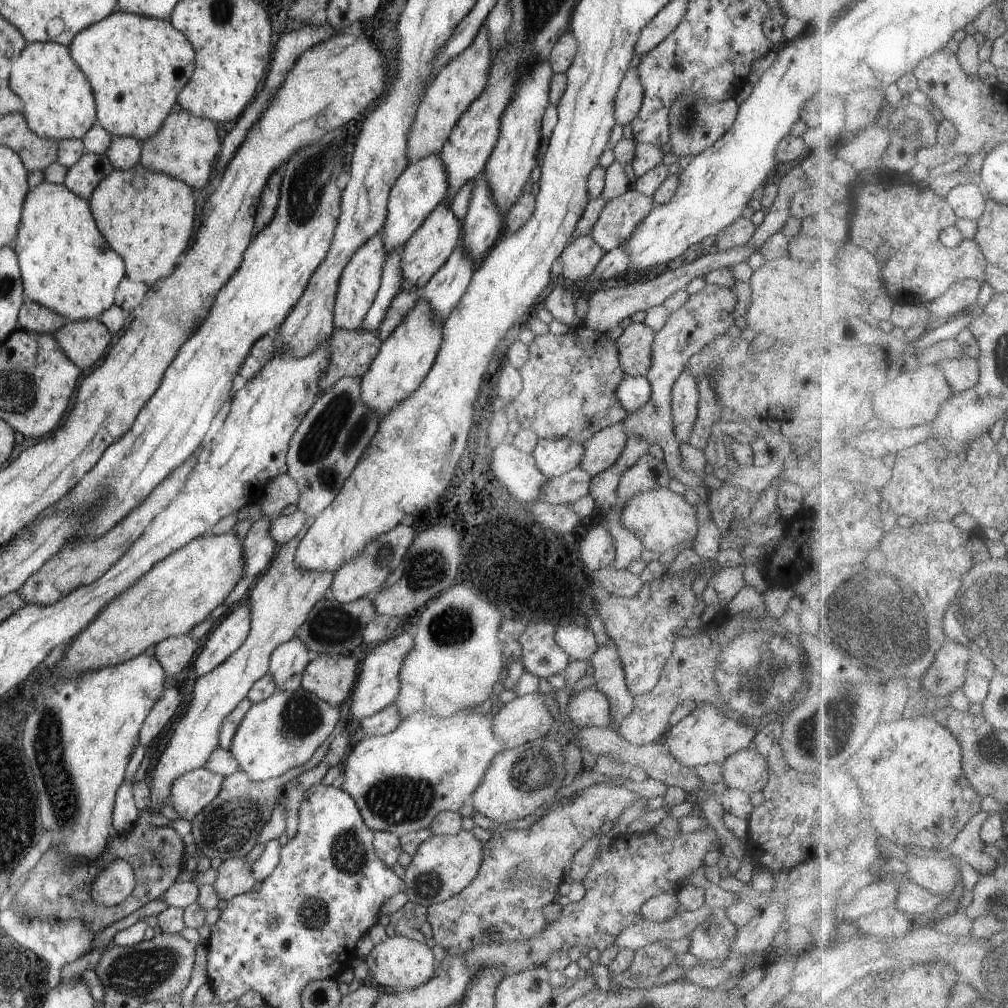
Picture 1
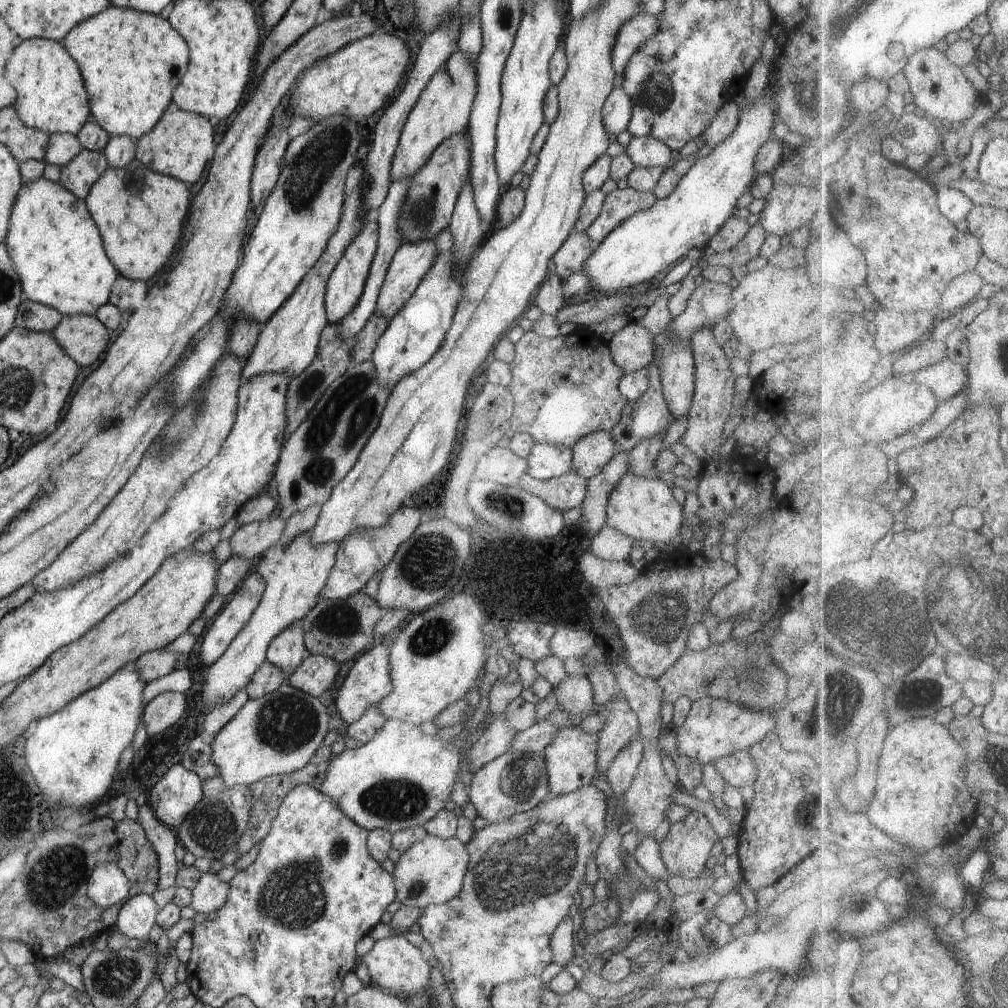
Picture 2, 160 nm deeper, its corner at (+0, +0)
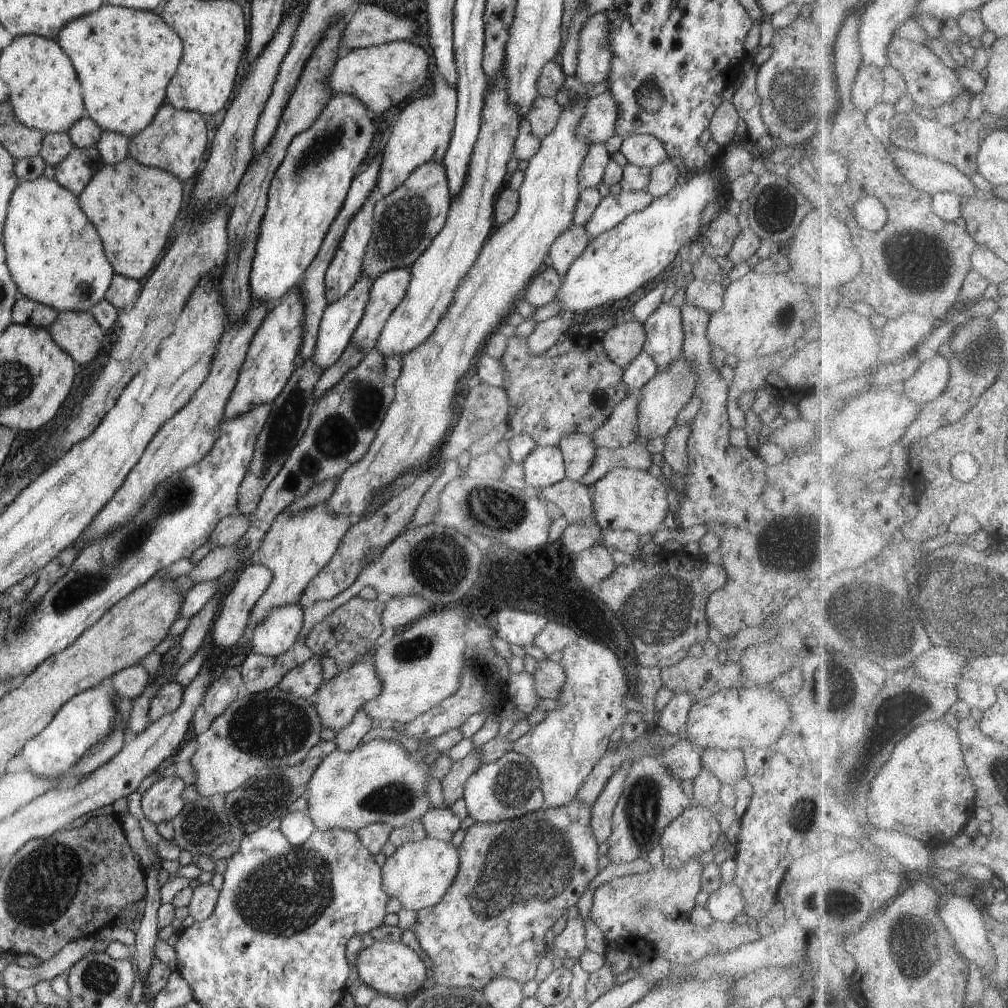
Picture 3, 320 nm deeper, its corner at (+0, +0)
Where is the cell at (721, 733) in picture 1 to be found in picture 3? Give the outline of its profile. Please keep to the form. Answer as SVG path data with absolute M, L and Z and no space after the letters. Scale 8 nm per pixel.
M756 687L724 689L709 698L696 701L690 708L688 720L682 729L684 738L700 750L744 751L768 748L782 736L788 726L788 702L774 690Z

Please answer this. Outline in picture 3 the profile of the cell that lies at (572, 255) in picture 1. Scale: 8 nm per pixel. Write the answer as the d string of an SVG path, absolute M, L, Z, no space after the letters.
M573 225L566 232L562 232L562 235L554 240L550 251L552 268L555 272L564 278L568 268L586 250L590 242L585 226Z

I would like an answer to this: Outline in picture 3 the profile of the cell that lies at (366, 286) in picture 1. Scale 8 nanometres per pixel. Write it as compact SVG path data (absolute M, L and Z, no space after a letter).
M372 194L366 202L366 206L362 206L362 210L351 219L350 226L347 227L346 234L342 236L342 242L339 243L338 250L331 259L330 266L325 273L325 298L329 304L334 304L344 298L350 292L350 289L356 281L363 275L364 256L372 238L374 226L374 208L379 196Z

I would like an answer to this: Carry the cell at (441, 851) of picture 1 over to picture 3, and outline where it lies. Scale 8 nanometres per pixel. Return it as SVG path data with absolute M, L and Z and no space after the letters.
M424 838L397 848L381 868L382 888L391 898L397 898L402 909L420 911L435 906L444 898L460 870L460 852L452 842Z

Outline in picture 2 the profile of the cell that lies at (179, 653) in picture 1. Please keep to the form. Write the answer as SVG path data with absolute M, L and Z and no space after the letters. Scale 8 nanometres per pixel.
M150 651L137 658L130 668L137 671L138 676L145 682L162 678L175 670L177 665L175 652Z

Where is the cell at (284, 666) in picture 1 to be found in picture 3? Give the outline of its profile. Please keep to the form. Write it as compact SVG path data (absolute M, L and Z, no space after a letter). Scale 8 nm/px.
M286 604L274 608L268 618L254 630L252 651L266 657L284 654L299 641L298 634L304 624L303 608L298 604Z

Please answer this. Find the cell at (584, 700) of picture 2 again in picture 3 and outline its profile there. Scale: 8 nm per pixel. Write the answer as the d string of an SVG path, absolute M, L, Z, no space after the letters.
M550 660L538 661L538 668L533 674L534 690L541 699L558 698L558 694L564 690L566 682L566 672L564 666Z

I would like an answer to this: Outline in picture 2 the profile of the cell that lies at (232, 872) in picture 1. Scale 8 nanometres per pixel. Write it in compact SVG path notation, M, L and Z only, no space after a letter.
M202 873L200 879L191 890L191 907L195 912L210 914L216 912L225 902L229 884L217 874Z

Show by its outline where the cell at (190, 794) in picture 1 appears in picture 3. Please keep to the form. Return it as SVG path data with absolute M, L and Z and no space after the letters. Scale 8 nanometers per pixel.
M168 773L162 780L154 782L142 794L144 816L154 825L172 821L186 806L186 800L182 797L184 788L184 781L173 773Z

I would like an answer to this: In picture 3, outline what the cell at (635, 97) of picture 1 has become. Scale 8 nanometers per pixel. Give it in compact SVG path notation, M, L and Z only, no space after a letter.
M609 91L588 99L588 110L578 124L578 134L590 145L604 144L615 136L618 102Z

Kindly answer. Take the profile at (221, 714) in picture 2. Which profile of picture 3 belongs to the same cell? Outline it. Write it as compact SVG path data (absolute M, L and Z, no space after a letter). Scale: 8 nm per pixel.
M232 666L208 686L201 706L208 715L216 719L226 708L232 706L232 702L245 694L247 690L243 684L241 670Z

